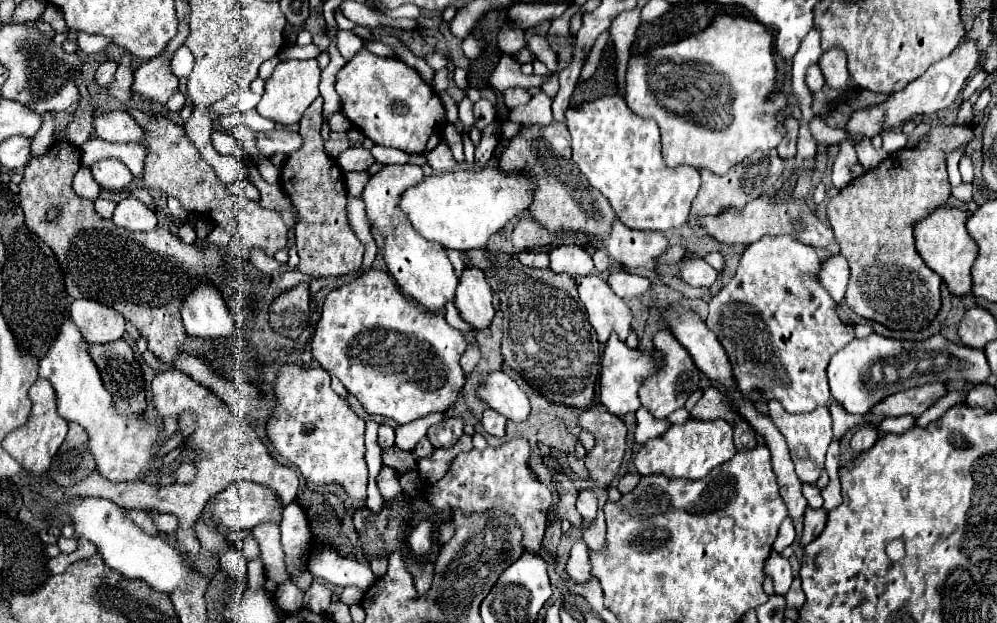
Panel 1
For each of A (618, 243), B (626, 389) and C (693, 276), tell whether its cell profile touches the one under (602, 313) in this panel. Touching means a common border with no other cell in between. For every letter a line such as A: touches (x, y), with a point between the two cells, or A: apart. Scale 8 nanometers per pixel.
A: apart
B: touches (617, 337)
C: apart

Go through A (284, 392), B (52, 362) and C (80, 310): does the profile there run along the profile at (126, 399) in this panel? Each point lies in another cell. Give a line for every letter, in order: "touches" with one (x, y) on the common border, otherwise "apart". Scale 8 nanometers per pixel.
A: apart
B: touches (106, 389)
C: touches (105, 343)

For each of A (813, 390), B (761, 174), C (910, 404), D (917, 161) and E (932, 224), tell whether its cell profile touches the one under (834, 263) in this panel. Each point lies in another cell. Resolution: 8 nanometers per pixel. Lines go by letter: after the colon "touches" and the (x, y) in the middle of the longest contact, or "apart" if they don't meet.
A: touches (825, 288)
B: apart
C: apart
D: touches (848, 277)
E: apart

